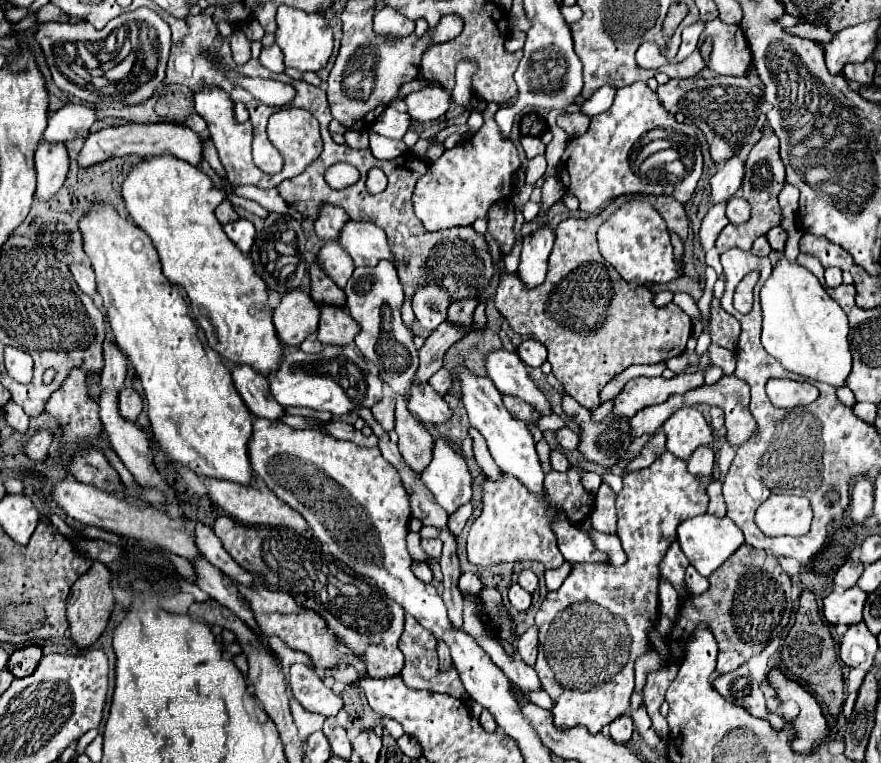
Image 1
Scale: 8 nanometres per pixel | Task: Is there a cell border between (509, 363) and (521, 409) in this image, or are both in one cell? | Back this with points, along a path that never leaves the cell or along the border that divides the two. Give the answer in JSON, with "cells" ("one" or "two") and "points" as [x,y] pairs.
{"cells":"two","points":[[503,394],[519,397],[520,399],[523,399],[524,401],[527,401],[528,403],[535,405],[536,409],[541,413],[541,416]]}

